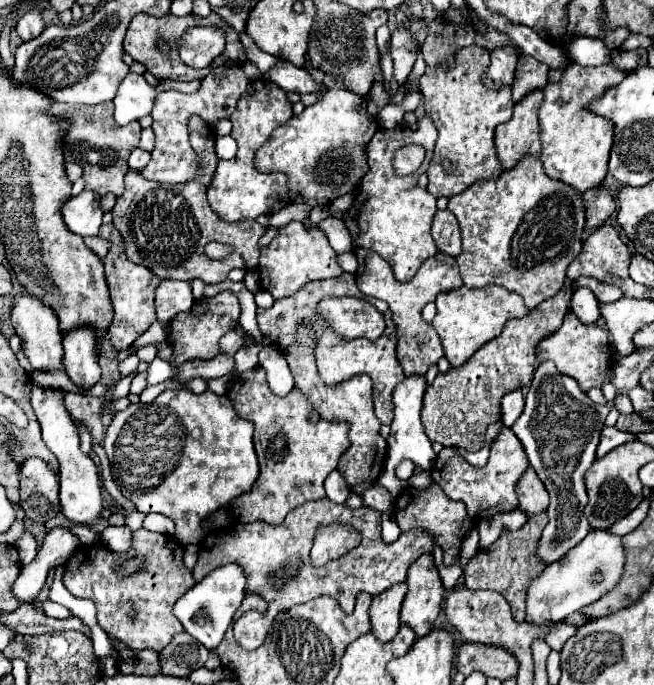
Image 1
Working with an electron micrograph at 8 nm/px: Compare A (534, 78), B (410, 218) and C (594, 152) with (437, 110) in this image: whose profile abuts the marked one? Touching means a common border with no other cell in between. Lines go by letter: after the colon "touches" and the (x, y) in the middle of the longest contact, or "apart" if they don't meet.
A: touches (511, 95)
B: touches (435, 141)
C: apart

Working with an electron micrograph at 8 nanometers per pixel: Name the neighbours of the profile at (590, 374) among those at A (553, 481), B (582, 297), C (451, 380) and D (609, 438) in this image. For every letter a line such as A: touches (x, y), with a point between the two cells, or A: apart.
A: touches (564, 374)
B: touches (580, 319)
C: touches (548, 335)
D: apart

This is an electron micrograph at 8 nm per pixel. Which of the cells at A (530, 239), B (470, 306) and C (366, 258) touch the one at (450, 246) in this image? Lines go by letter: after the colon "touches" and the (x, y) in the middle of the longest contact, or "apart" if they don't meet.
A: touches (459, 228)
B: apart
C: touches (447, 253)

